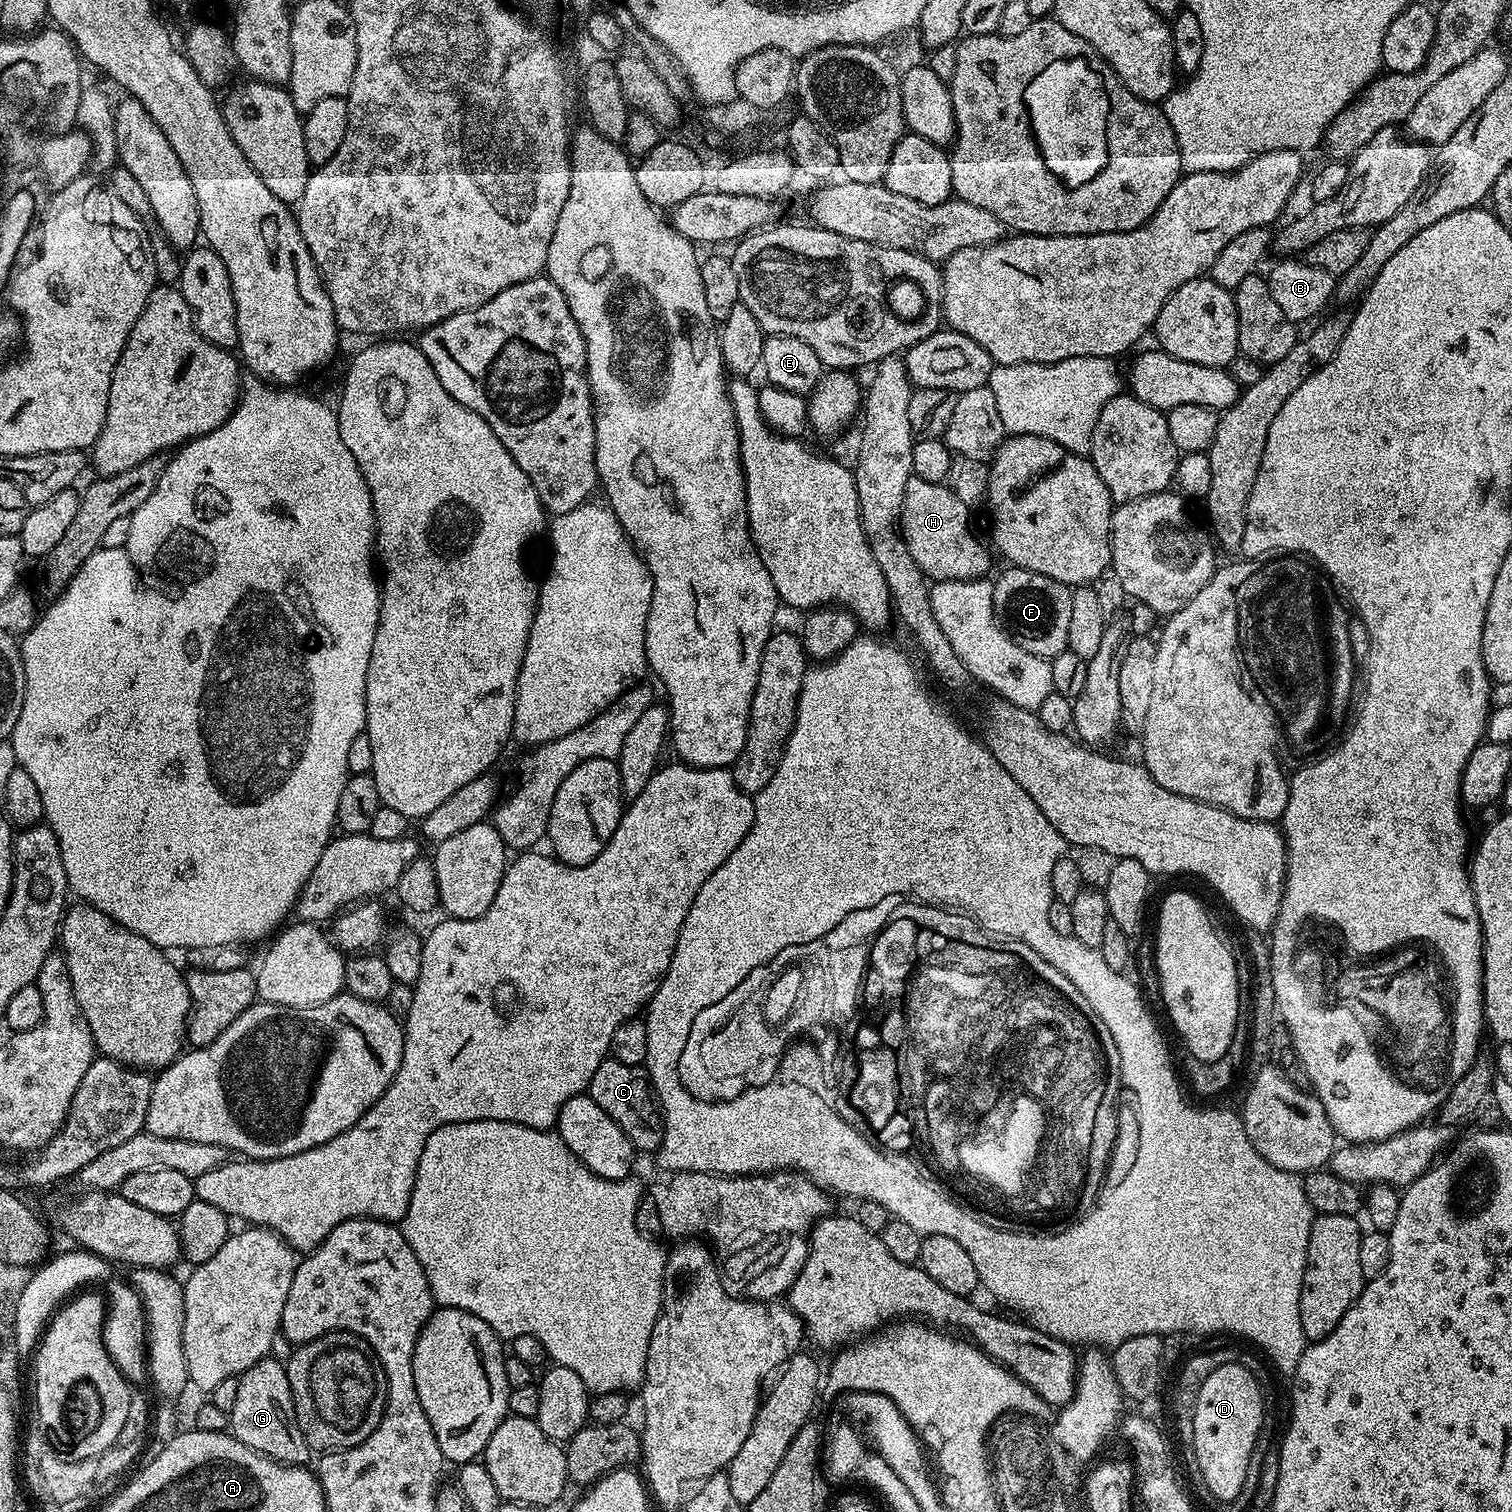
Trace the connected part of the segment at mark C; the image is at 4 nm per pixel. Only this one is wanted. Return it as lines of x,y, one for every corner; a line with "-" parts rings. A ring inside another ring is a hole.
605,1058
594,1070
594,1078
588,1084
587,1095
591,1096
618,1126
630,1138
633,1149
655,1153
660,1143
664,1141
665,1118
661,1112
661,1105
657,1099
655,1088
649,1080
647,1071
635,1064
623,1064
611,1058

